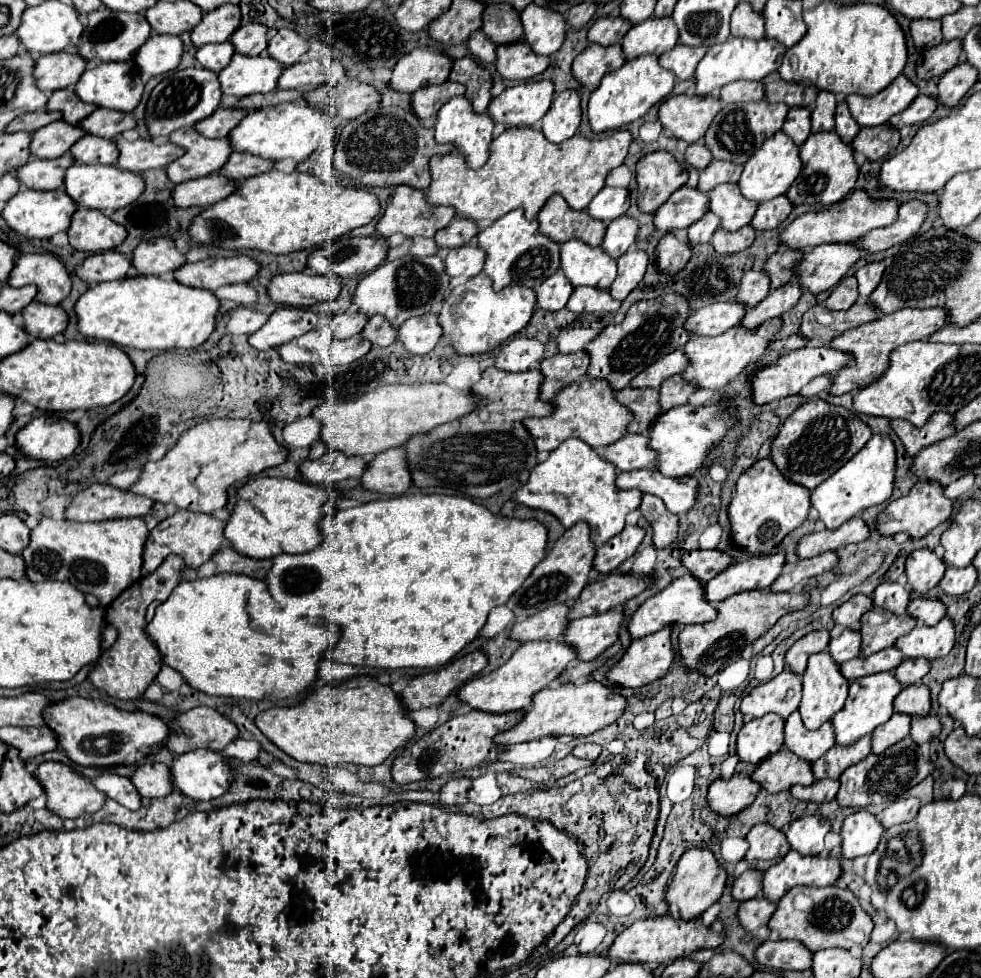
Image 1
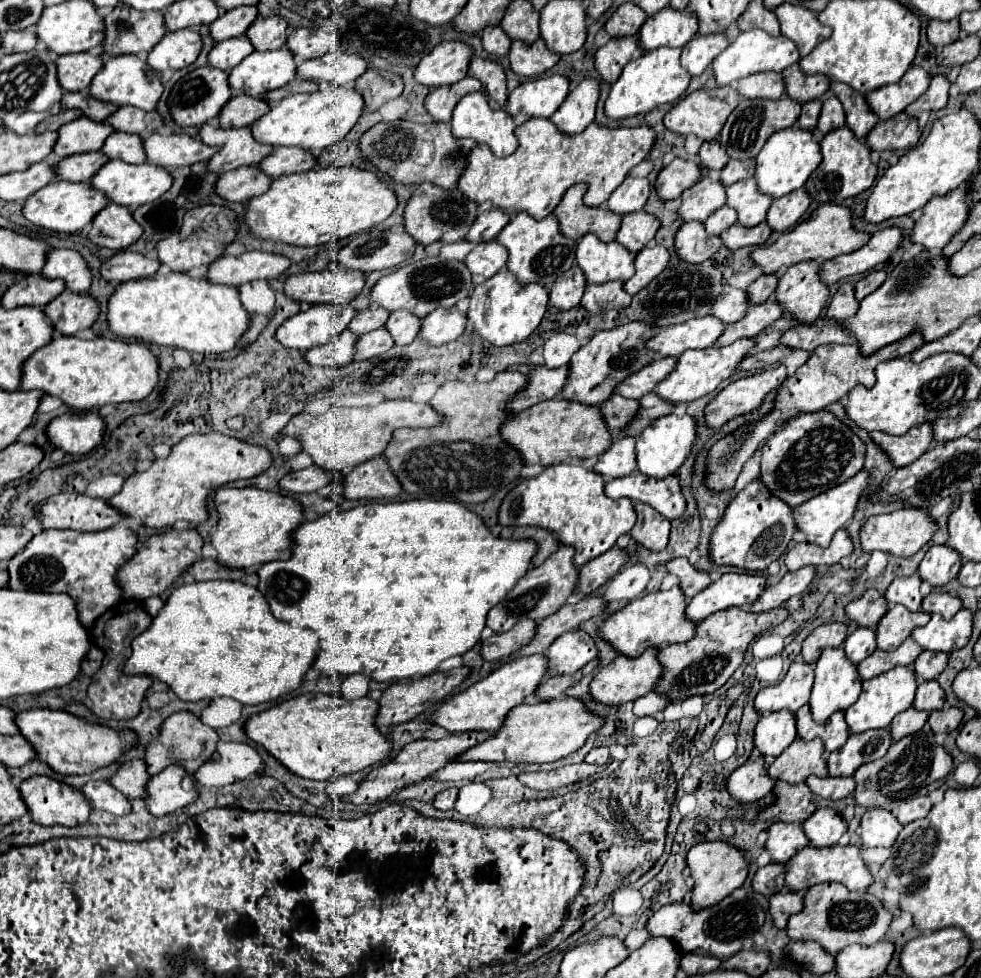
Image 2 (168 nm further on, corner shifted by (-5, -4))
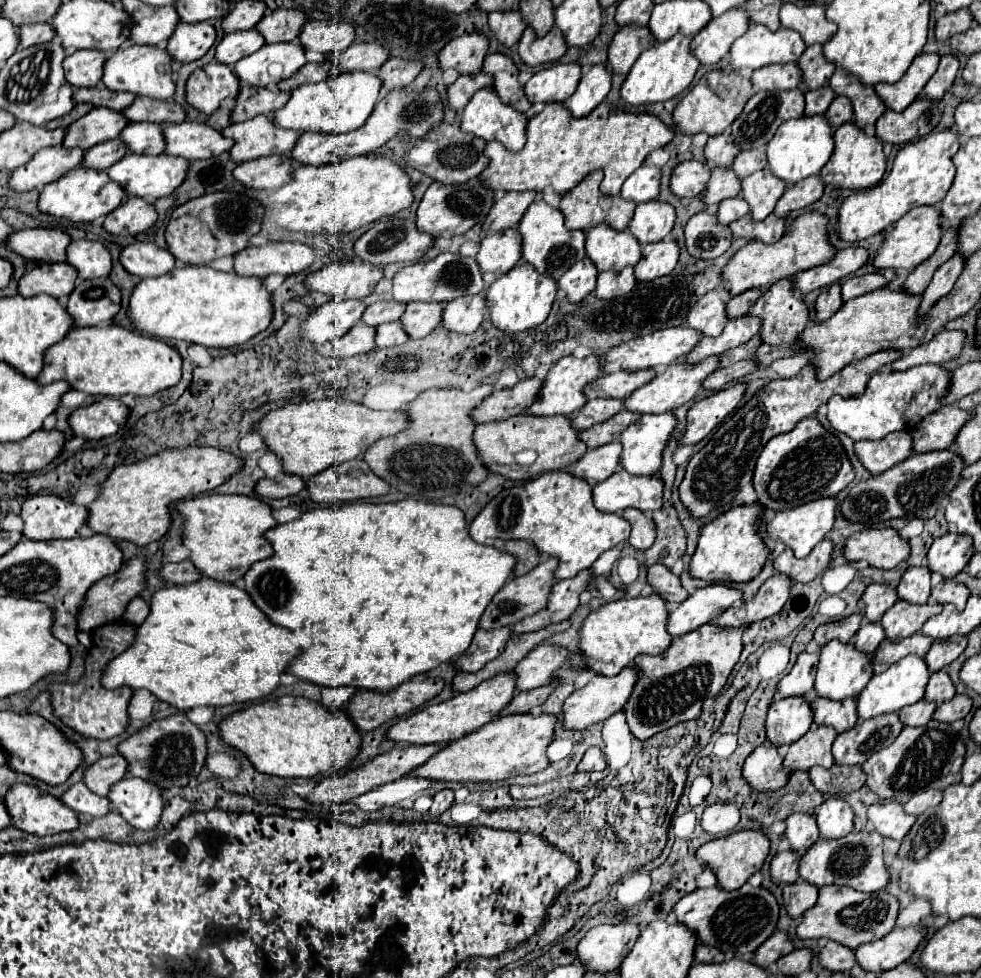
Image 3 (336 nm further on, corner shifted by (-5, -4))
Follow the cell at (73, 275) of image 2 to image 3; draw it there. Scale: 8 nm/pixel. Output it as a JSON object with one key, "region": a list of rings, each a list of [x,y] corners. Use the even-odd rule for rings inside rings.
{"region":[[[73,242],[67,248],[67,262],[77,268],[79,278],[99,278],[111,272],[111,254],[101,242]]]}

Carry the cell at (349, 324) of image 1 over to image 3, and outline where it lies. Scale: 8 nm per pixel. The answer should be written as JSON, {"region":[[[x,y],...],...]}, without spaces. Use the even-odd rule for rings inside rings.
{"region":[[[383,300],[383,302],[371,304],[365,310],[361,322],[367,324],[367,326],[379,326],[379,324],[385,324],[385,322],[399,320],[403,312],[405,312],[405,304],[399,304],[399,302],[393,302],[393,300]]]}

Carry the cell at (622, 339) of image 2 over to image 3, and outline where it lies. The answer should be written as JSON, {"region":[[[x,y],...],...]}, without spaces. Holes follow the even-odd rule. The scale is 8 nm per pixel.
{"region":[[[565,356],[561,360],[557,360],[551,370],[547,372],[547,376],[543,378],[543,386],[541,386],[541,392],[539,392],[539,398],[535,400],[533,406],[529,406],[525,412],[527,414],[533,414],[533,416],[567,416],[567,414],[573,414],[577,412],[585,402],[585,394],[583,394],[583,388],[597,380],[601,376],[599,372],[599,358],[597,356],[587,356],[587,358],[575,358],[575,356]]]}

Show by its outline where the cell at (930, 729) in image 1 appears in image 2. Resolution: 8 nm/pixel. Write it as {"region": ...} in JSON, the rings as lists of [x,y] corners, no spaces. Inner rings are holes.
{"region":[[[941,708],[941,710],[931,712],[927,722],[929,722],[933,734],[949,734],[959,726],[961,718],[963,718],[961,710],[957,710],[957,708]]]}

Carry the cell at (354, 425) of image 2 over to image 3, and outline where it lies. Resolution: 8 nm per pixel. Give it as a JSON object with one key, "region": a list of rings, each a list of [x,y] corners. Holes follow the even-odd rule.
{"region":[[[311,400],[271,410],[253,424],[253,432],[263,436],[267,450],[281,458],[283,472],[307,480],[329,466],[359,458],[373,442],[401,432],[407,422],[401,410],[379,412],[349,400]]]}

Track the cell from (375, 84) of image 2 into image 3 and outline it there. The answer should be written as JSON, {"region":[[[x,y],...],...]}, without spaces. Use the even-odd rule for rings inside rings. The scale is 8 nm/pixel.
{"region":[[[389,58],[377,72],[377,76],[385,76],[383,88],[403,88],[409,86],[417,74],[423,70],[423,62],[419,60],[403,60],[403,58]]]}

